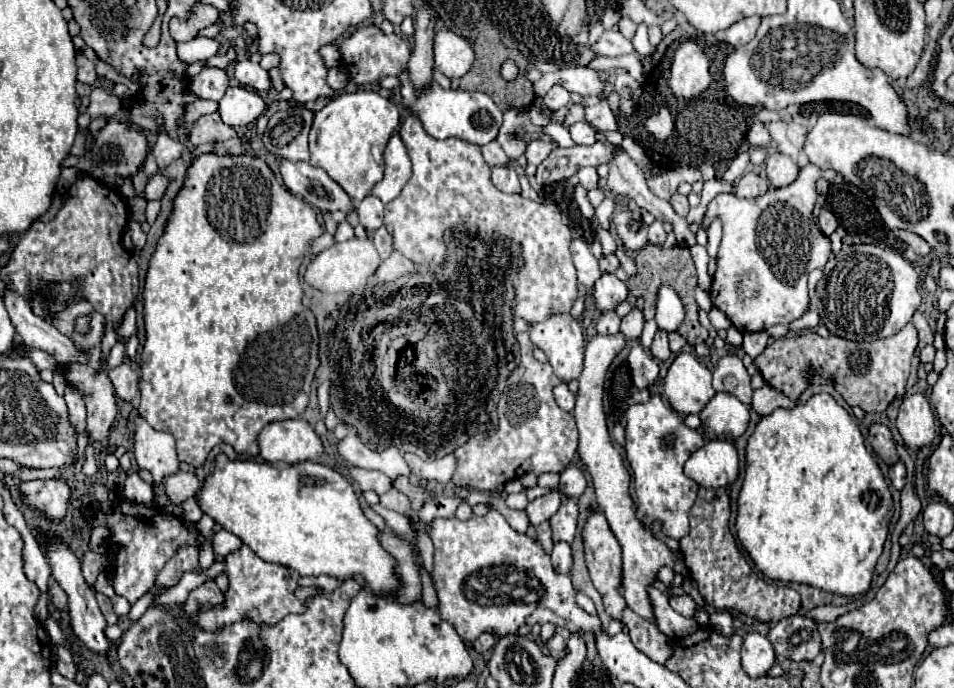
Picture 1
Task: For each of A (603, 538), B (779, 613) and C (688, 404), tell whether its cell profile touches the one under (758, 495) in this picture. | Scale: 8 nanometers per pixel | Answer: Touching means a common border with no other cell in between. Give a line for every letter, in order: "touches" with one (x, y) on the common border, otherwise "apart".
A: apart
B: touches (773, 580)
C: apart

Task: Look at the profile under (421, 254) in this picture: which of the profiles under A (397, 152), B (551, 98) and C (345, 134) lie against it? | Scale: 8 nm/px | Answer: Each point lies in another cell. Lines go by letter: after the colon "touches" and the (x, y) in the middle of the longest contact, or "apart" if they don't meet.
A: touches (411, 166)
B: apart
C: touches (399, 123)

